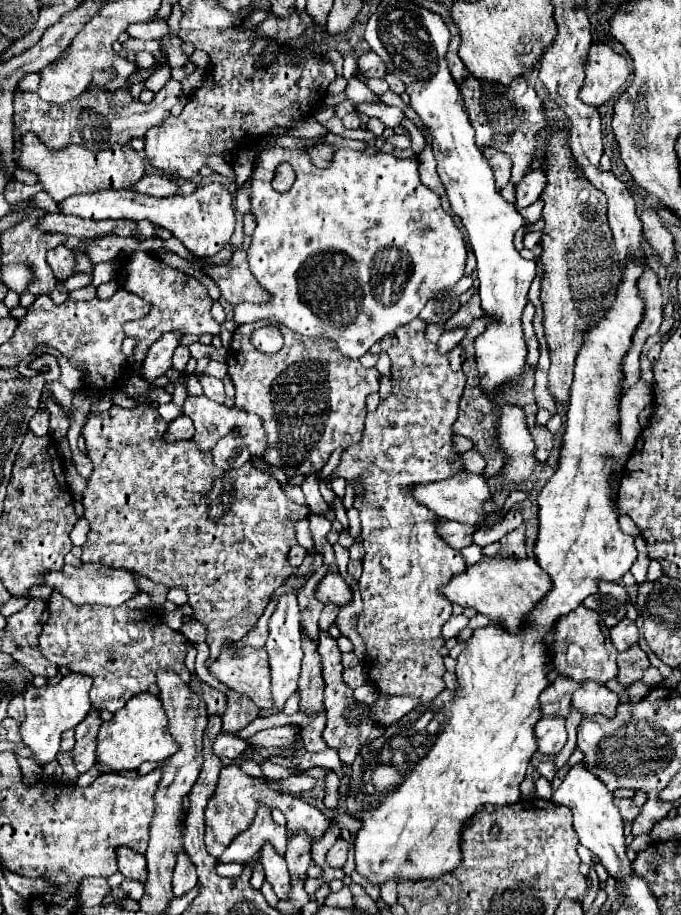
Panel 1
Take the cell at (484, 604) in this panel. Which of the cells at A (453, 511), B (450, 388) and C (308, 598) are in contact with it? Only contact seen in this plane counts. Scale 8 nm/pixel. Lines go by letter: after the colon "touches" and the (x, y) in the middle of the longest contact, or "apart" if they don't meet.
A: apart
B: touches (448, 583)
C: apart

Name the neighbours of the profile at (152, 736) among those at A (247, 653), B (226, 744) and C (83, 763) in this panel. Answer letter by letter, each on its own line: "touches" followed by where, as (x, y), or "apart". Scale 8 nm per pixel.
A: apart
B: apart
C: touches (95, 742)

